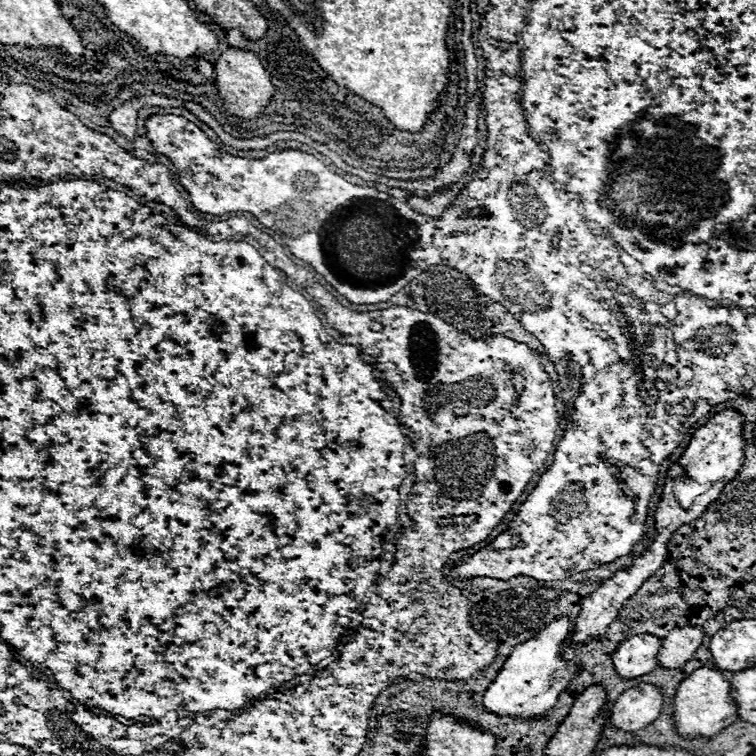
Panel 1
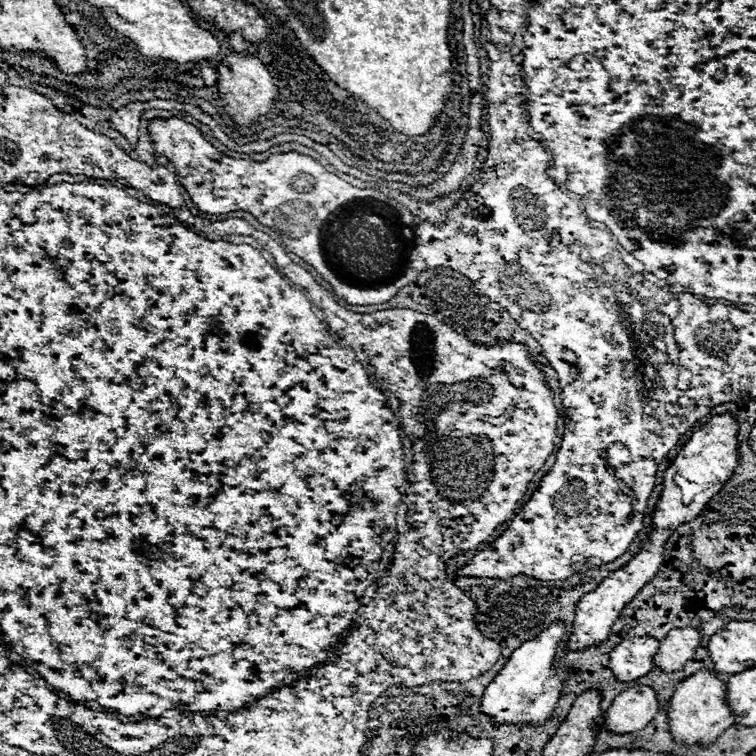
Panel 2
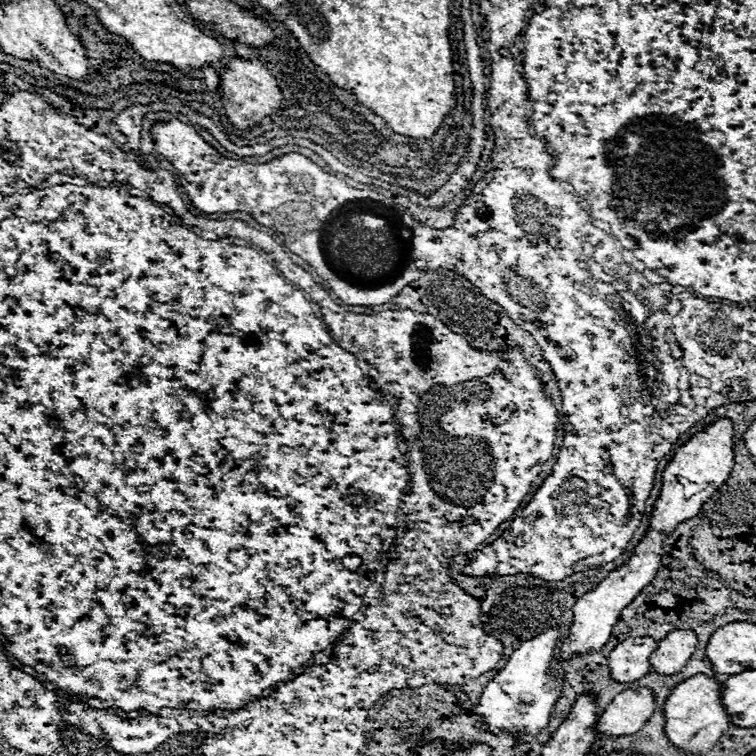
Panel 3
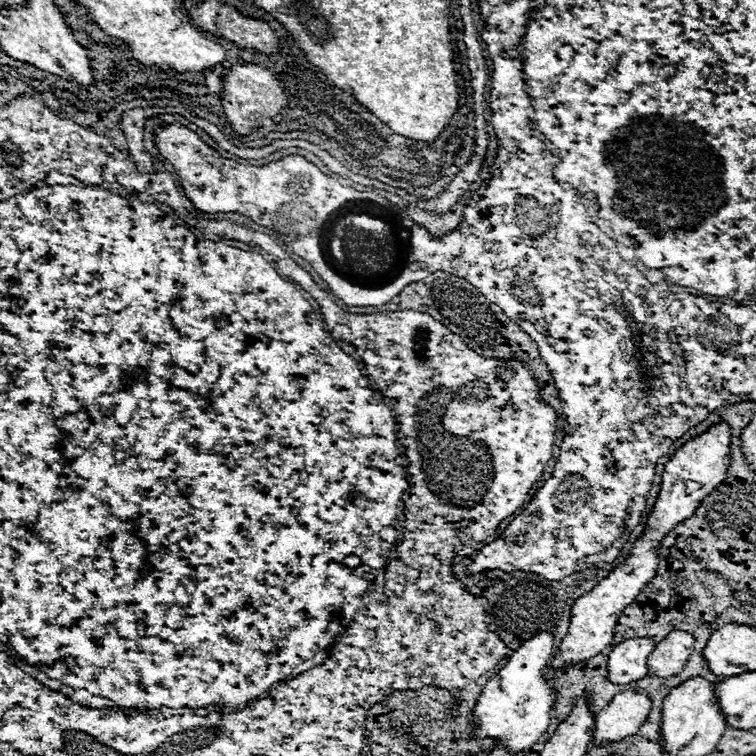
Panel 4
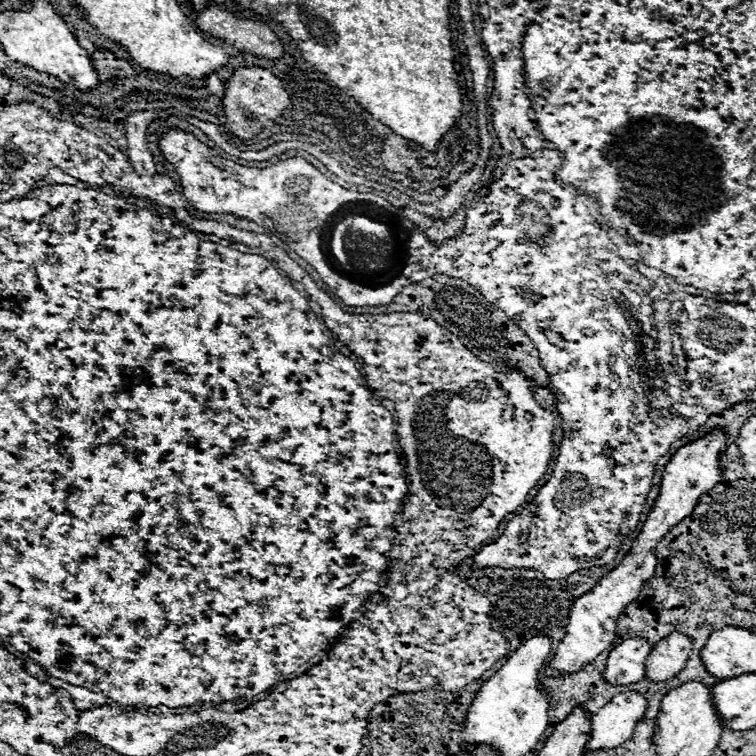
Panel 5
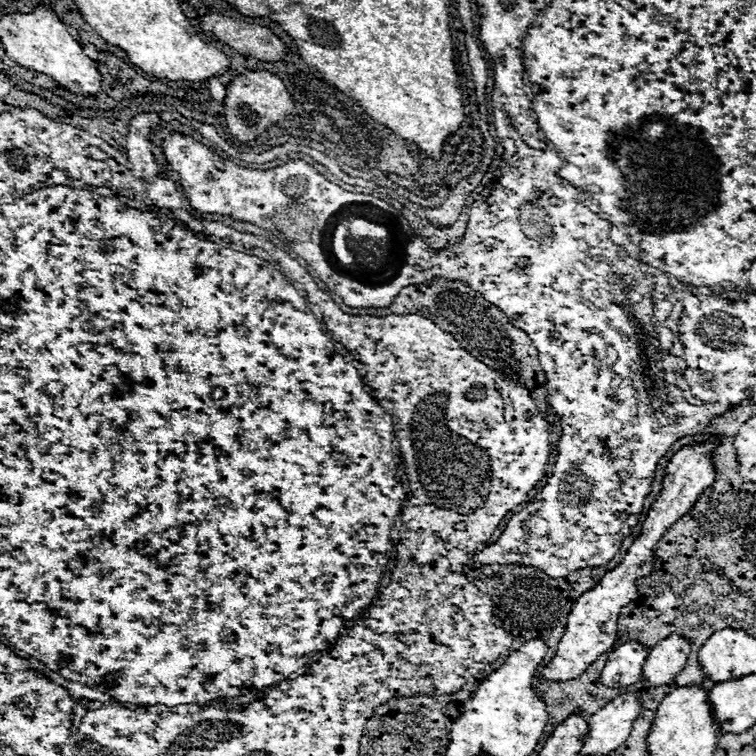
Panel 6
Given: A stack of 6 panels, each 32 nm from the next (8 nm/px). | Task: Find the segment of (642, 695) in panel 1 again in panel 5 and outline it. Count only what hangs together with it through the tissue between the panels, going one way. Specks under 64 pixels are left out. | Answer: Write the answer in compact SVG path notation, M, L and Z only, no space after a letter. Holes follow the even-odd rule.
M622 692L592 716L592 736L586 750L614 748L634 734L636 724L644 718L648 702L640 692Z

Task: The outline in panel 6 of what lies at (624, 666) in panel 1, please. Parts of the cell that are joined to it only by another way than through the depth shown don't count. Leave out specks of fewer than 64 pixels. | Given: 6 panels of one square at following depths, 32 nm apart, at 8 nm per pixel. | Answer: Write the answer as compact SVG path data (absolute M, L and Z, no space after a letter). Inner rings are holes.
M628 640L608 652L606 666L602 670L602 684L612 688L630 686L642 680L642 666L648 656L648 648L636 640Z

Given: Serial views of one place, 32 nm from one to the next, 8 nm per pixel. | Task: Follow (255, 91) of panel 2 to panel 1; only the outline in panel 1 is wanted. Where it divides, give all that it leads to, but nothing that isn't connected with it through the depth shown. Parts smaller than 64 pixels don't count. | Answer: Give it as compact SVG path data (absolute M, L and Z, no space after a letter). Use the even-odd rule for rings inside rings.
M228 46L226 50L222 50L222 54L216 56L214 60L214 76L216 76L218 94L224 100L224 108L242 120L256 118L274 94L270 76L262 68L260 58L250 50L242 50L234 46Z

